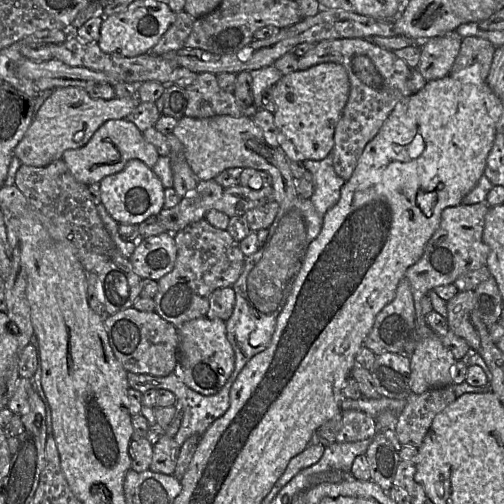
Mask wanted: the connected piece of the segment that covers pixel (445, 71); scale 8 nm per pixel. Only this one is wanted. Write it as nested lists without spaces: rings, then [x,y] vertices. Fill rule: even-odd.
[[[455,30],[425,40],[416,68],[427,82],[450,74],[461,40],[462,37]]]

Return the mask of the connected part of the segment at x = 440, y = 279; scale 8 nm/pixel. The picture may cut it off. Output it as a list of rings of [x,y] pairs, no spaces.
[[[486,202],[446,207],[441,214],[440,225],[427,242],[422,257],[406,270],[405,277],[411,285],[418,325],[428,325],[422,313],[421,300],[429,291],[454,283],[461,275],[486,266],[489,247],[483,242],[482,236],[489,208]]]

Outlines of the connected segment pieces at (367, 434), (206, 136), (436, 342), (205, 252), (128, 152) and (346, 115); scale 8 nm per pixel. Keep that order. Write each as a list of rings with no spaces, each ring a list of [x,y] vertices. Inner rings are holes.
[[[358,410],[342,411],[342,424],[336,436],[336,443],[352,443],[371,439],[377,433],[376,420]]]
[[[184,115],[178,119],[172,134],[183,145],[184,157],[199,180],[212,180],[231,167],[263,170],[272,178],[274,200],[280,204],[283,199],[295,199],[298,193],[292,176],[289,160],[279,147],[270,146],[261,129],[252,117],[216,115],[209,118],[192,118]]]
[[[439,335],[422,339],[410,357],[411,393],[422,394],[429,389],[452,385],[451,369],[455,363],[453,354],[442,344]]]
[[[204,218],[172,234],[177,248],[175,265],[158,280],[158,291],[153,299],[154,311],[178,328],[207,314],[212,292],[218,288],[232,287],[242,272],[245,256],[239,242],[226,229],[213,227]]]
[[[111,119],[103,123],[84,146],[64,151],[62,160],[78,182],[91,185],[120,172],[129,160],[139,159],[152,169],[159,157],[155,146],[144,138],[134,123],[128,119]]]
[[[361,38],[322,40],[298,58],[298,70],[316,64],[334,62],[342,65],[349,78],[350,93],[342,115],[335,127],[332,154],[333,167],[344,181],[351,178],[365,146],[379,132],[398,102],[412,94],[411,68],[393,51],[381,48]]]

